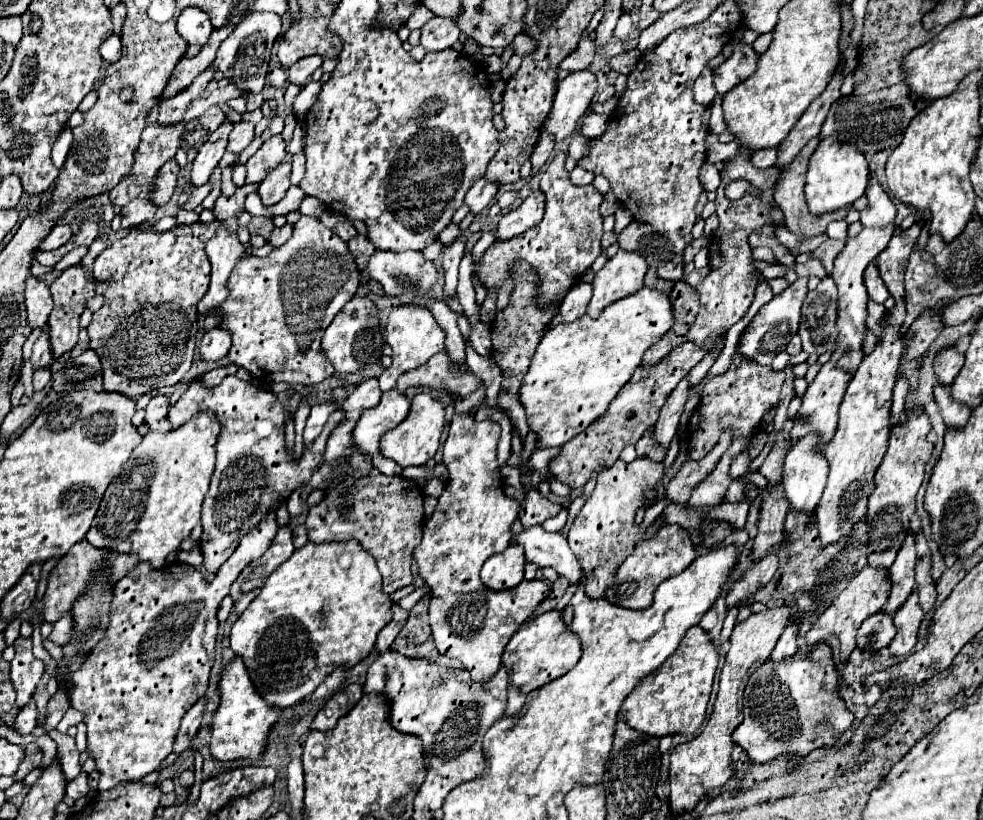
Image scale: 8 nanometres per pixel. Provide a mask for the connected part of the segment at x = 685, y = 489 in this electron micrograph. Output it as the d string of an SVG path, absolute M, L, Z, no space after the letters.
M722 433L718 445L700 461L688 461L678 473L676 477L670 481L668 489L666 489L666 497L672 503L684 505L690 499L690 493L694 489L694 485L698 485L698 481L706 479L718 465L722 453L730 447L730 433Z

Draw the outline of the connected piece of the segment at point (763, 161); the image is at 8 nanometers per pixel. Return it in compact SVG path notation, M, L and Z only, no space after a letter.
M774 147L774 149L760 149L758 153L752 155L752 163L756 167L760 167L760 169L776 165L776 159L778 159L778 147Z

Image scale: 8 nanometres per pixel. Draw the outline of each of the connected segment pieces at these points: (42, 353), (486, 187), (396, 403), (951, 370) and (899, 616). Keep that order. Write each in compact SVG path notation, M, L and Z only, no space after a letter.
M42 327L42 335L38 337L38 341L34 343L34 353L30 357L34 369L40 369L40 367L50 367L54 357L50 353L50 333L46 333L46 327Z
M480 179L466 193L464 201L470 205L472 213L480 213L484 207L490 205L490 201L496 197L498 189L500 189L500 185L494 185L492 181L486 181L486 179Z
M394 387L382 393L380 405L366 411L354 429L356 449L364 455L370 455L374 459L376 469L384 475L402 475L402 467L394 465L392 461L386 461L380 455L380 449L378 449L380 437L386 431L400 425L406 419L408 411L410 411L410 401L406 399L404 393L398 393L398 389Z
M956 347L940 349L934 359L934 369L936 369L938 381L948 387L954 381L954 377L958 375L958 371L962 369L962 365L964 365L964 355L958 353Z
M914 591L904 605L894 613L894 625L896 625L896 635L890 641L888 649L892 655L906 655L914 649L916 645L916 635L920 621L924 617L924 611L918 605L918 593Z

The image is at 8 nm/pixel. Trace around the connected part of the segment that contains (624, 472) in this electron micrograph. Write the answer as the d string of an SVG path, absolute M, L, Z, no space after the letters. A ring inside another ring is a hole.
M640 457L632 463L624 463L622 459L618 459L610 469L604 469L598 475L596 489L584 503L582 511L576 515L568 533L570 549L578 557L582 569L602 569L598 571L600 575L588 573L586 577L584 587L586 587L588 597L592 599L602 597L608 583L614 579L618 565L632 553L634 543L638 543L640 539L654 537L656 531L660 529L660 525L654 523L644 533L640 533L640 525L634 519L640 507L650 507L656 501L656 497L646 497L644 489L656 491L662 475L664 475L662 463L654 463L650 459L640 459ZM634 527L636 527L636 537L634 537Z

